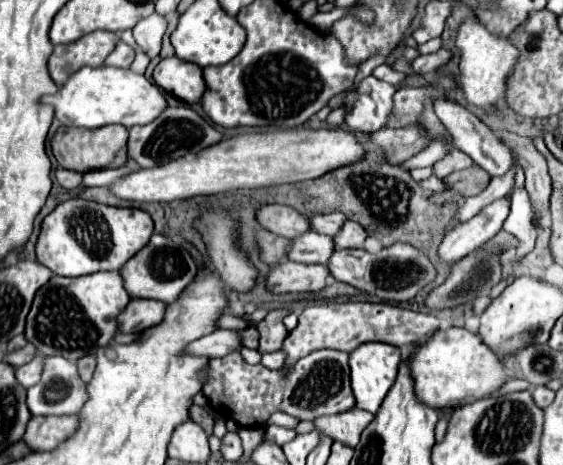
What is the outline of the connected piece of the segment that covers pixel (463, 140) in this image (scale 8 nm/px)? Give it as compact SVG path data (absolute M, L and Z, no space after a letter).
M438 97L434 103L434 113L436 117L442 121L442 125L450 131L450 135L454 137L454 147L468 153L472 157L472 161L476 165L480 165L482 169L486 169L492 177L504 175L510 167L512 167L512 155L508 151L508 147L498 139L498 135L488 129L476 115L472 115L466 107L462 107L458 101L454 99L446 99L446 97Z

